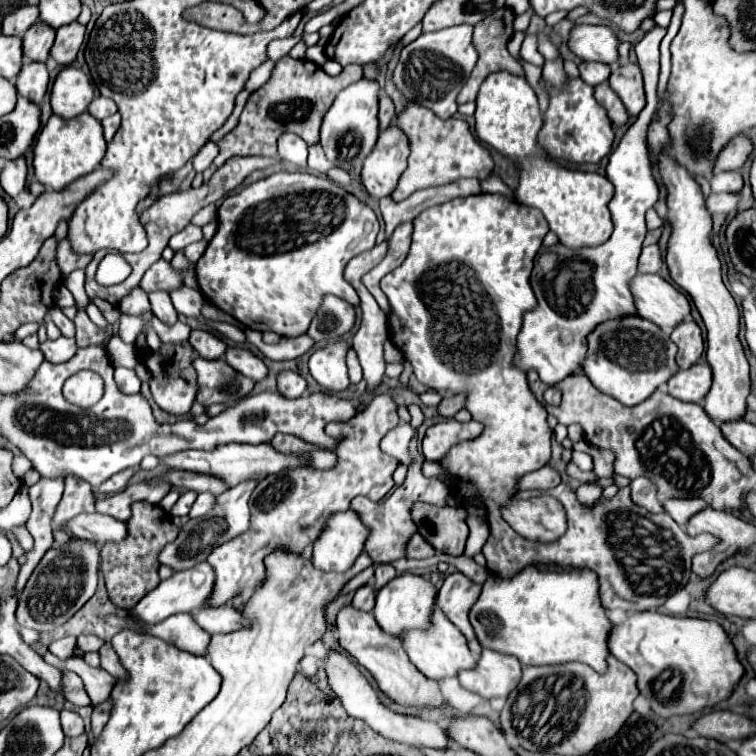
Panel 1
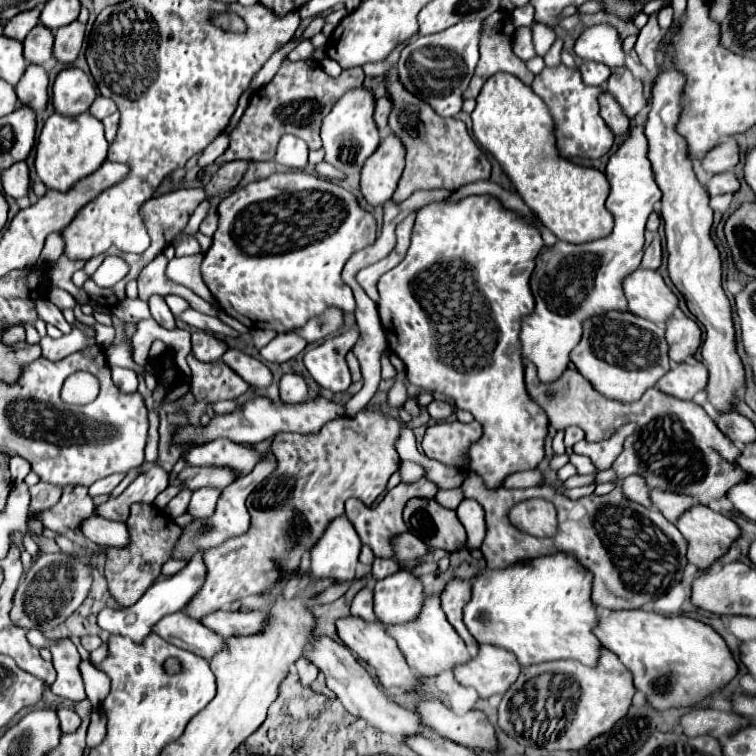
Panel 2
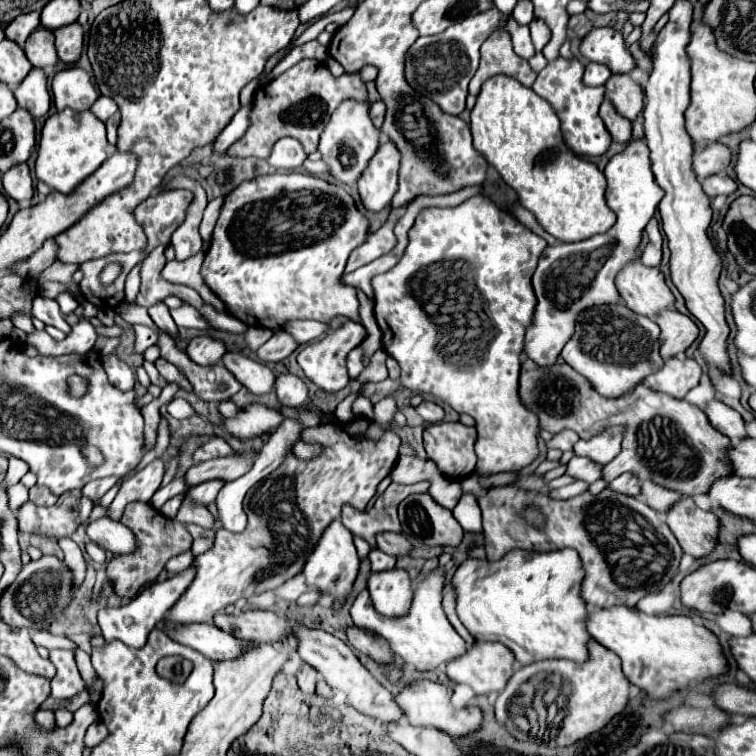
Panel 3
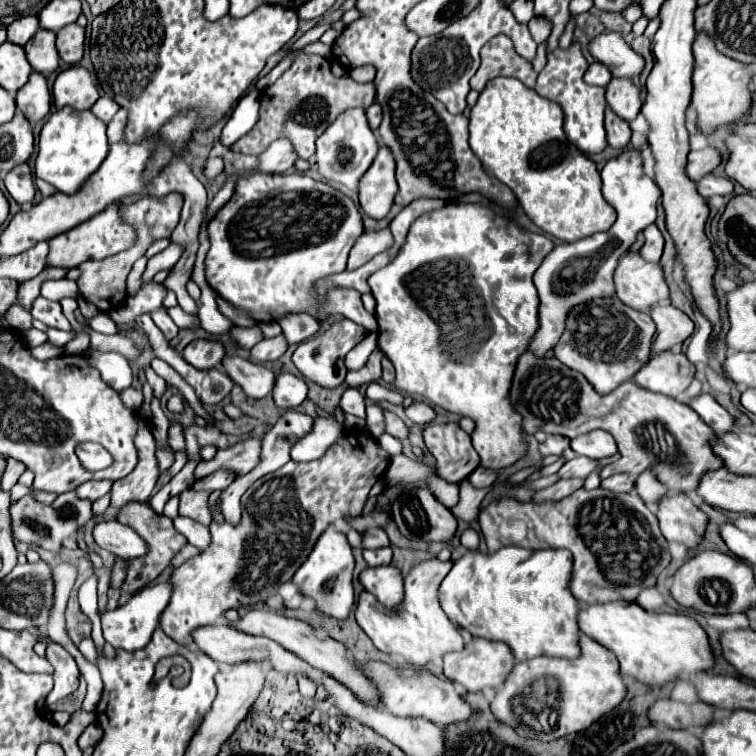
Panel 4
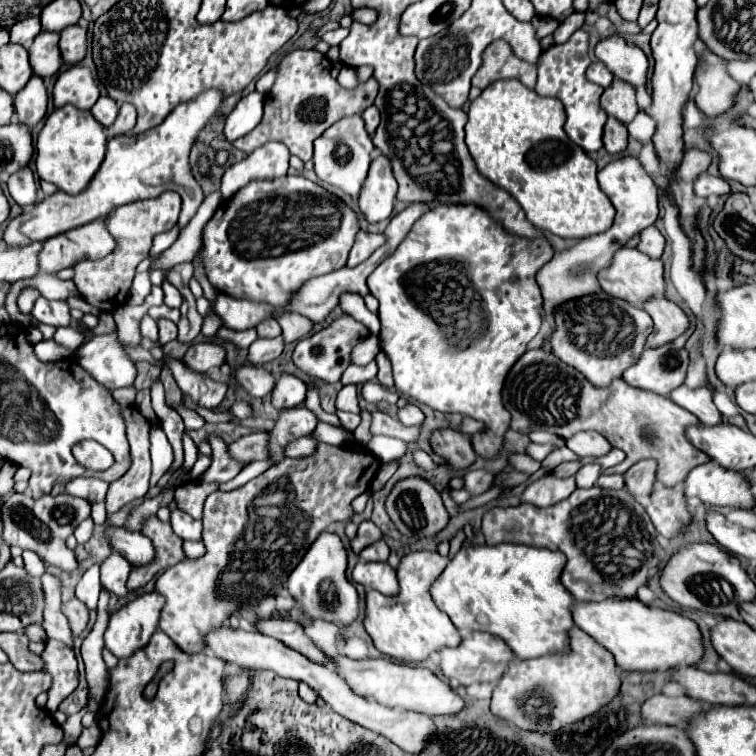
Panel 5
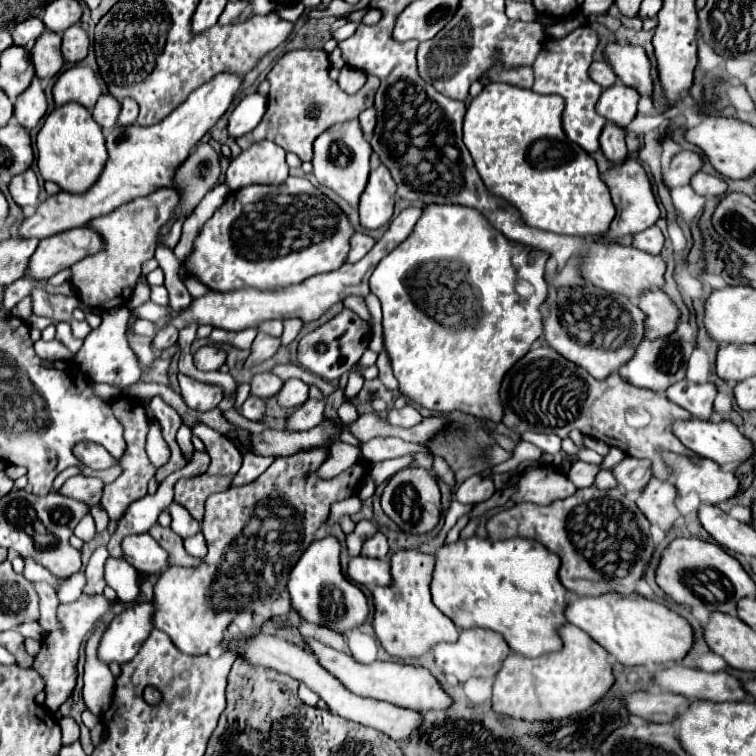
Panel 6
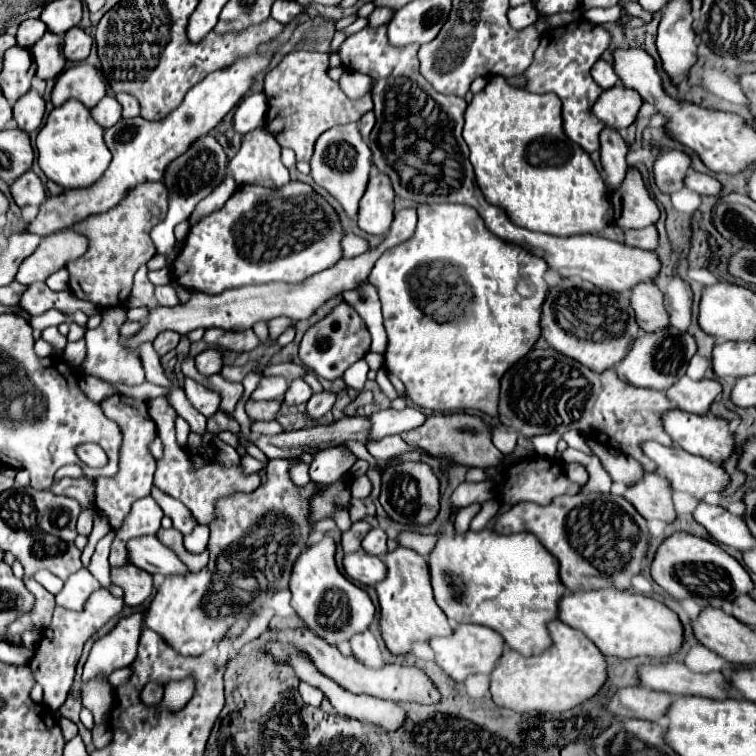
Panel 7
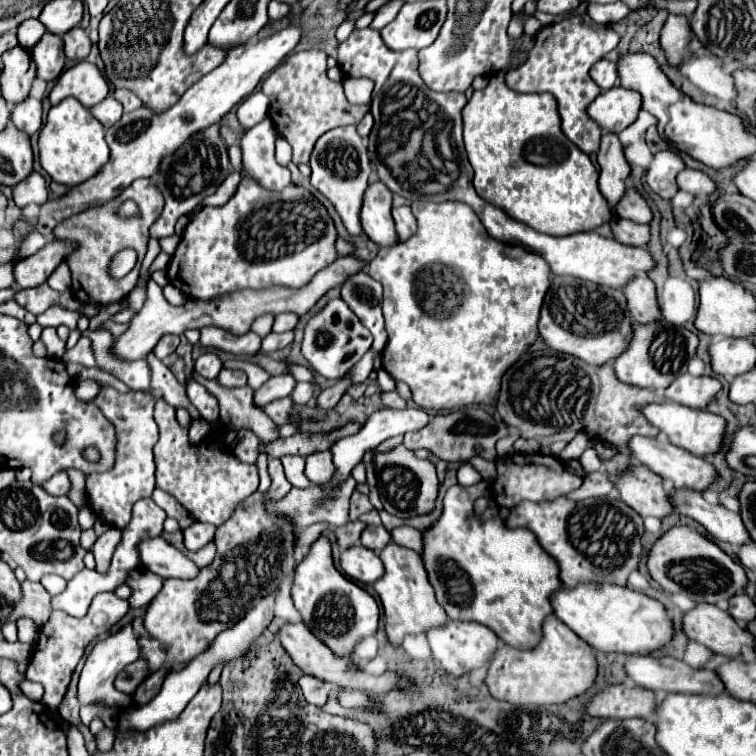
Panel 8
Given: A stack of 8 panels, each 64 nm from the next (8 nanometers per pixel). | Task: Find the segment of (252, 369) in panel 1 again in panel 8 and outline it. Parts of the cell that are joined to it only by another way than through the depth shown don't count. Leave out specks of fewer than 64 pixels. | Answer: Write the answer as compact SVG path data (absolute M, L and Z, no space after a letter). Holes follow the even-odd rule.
M280 374L280 376L272 376L262 388L258 388L254 392L254 402L256 406L266 406L278 398L286 398L292 394L296 386L296 380L294 376L290 374Z

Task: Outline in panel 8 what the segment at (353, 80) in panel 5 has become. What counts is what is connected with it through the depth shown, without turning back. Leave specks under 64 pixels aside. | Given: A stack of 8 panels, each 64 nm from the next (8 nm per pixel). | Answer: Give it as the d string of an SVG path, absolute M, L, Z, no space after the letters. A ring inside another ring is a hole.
M344 78L344 90L346 90L346 98L350 104L368 106L372 88L374 84L368 78Z

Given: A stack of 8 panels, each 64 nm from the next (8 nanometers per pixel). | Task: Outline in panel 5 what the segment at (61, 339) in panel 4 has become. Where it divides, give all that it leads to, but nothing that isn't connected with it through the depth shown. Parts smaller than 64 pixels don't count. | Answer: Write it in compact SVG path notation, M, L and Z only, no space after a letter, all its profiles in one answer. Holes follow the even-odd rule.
M60 326L60 328L56 328L54 340L56 340L58 344L66 346L66 348L72 350L72 352L82 344L82 336L78 336L78 332L76 332L72 326Z

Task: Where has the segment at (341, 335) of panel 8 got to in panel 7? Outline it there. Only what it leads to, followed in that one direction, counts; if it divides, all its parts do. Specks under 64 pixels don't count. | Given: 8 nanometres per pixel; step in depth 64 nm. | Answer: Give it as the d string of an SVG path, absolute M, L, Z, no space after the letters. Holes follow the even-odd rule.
M340 302L338 306L334 306L334 310L330 314L326 314L322 320L318 320L314 326L310 326L300 342L300 358L302 362L320 378L326 380L336 380L342 378L344 372L358 362L360 358L364 358L370 350L370 332L366 328L366 324L362 322L362 318L356 314L356 310L352 306L348 306L346 302Z

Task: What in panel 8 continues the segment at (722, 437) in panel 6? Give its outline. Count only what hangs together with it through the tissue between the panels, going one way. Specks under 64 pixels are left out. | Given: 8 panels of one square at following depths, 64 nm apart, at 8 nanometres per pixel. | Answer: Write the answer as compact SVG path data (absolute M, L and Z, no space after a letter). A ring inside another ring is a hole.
M664 400L660 404L646 404L646 406L642 406L642 414L652 422L652 426L660 428L660 432L664 436L668 436L672 444L676 444L696 456L714 454L720 450L724 426L726 426L726 420L722 416L716 416L716 414L712 414L708 410L700 410L700 408L698 410L688 408L688 406L672 402L672 400Z

